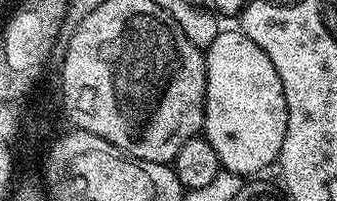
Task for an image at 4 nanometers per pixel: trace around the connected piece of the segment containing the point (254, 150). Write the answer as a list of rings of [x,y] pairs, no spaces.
[[[224,28],[213,39],[213,43],[205,50],[207,58],[207,102],[203,112],[202,136],[207,138],[209,147],[217,151],[220,166],[226,172],[235,173],[247,179],[259,175],[262,169],[276,164],[281,151],[281,143],[285,143],[287,130],[287,108],[285,107],[285,91],[281,87],[281,79],[277,75],[277,67],[273,67],[269,55],[253,43],[238,28]]]

